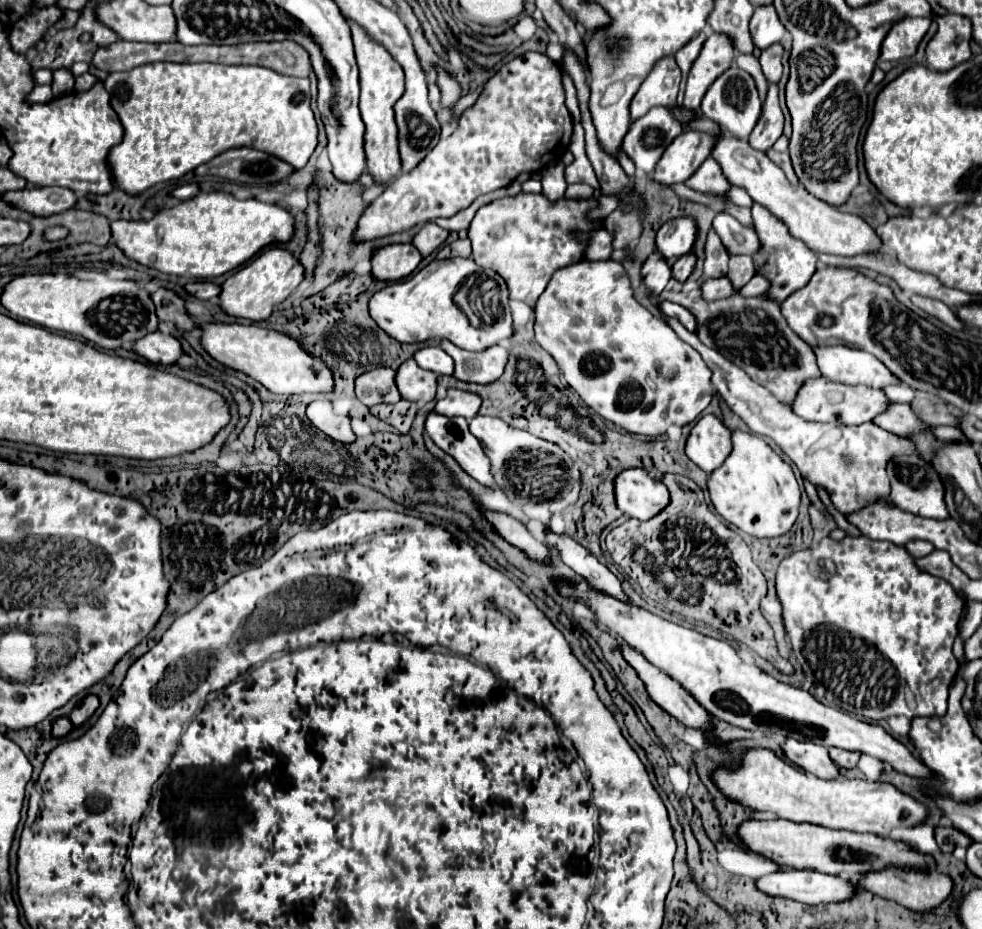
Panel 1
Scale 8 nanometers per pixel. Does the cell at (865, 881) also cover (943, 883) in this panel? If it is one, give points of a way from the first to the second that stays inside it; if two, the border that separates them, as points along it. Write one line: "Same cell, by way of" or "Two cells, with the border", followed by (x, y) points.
Same cell, by way of (927, 884)

